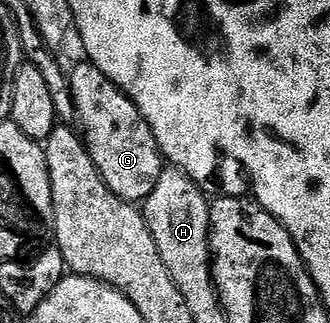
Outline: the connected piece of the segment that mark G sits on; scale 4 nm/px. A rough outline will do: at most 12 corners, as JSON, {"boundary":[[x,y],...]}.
{"boundary":[[95,64],[70,69],[87,152],[138,205],[163,153],[139,107]]}

